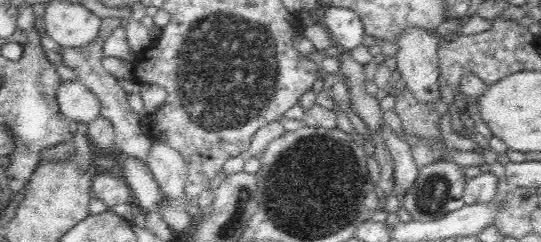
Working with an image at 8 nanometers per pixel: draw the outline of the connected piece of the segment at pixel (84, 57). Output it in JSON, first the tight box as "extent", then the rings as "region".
{"extent":[58,17,157,165],"region":[[[107,17],[101,20],[101,27],[98,34],[86,44],[79,47],[58,46],[58,54],[65,66],[68,66],[74,76],[88,89],[94,97],[100,101],[100,117],[107,118],[112,124],[115,132],[115,145],[117,153],[121,157],[135,158],[142,164],[148,165],[148,154],[152,144],[157,140],[139,123],[139,116],[131,110],[127,100],[125,89],[118,85],[118,79],[106,72],[103,65],[103,46],[107,36],[120,26],[120,18]]]}

